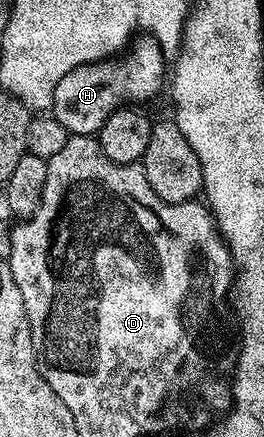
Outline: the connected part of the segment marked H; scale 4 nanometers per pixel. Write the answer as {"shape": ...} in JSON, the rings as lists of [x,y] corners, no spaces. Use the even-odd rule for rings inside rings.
{"shape":[[[139,36],[130,43],[129,49],[122,55],[122,58],[124,57],[123,62],[115,62],[119,60],[90,62],[85,67],[70,70],[65,76],[61,76],[59,86],[53,92],[50,113],[58,118],[62,126],[67,127],[68,135],[98,135],[99,126],[105,124],[105,120],[115,111],[117,104],[141,104],[137,102],[145,101],[147,94],[153,93],[155,89],[161,89],[162,86],[164,89],[165,74],[163,78],[163,54],[165,54],[164,49],[157,45],[152,37]]]}

